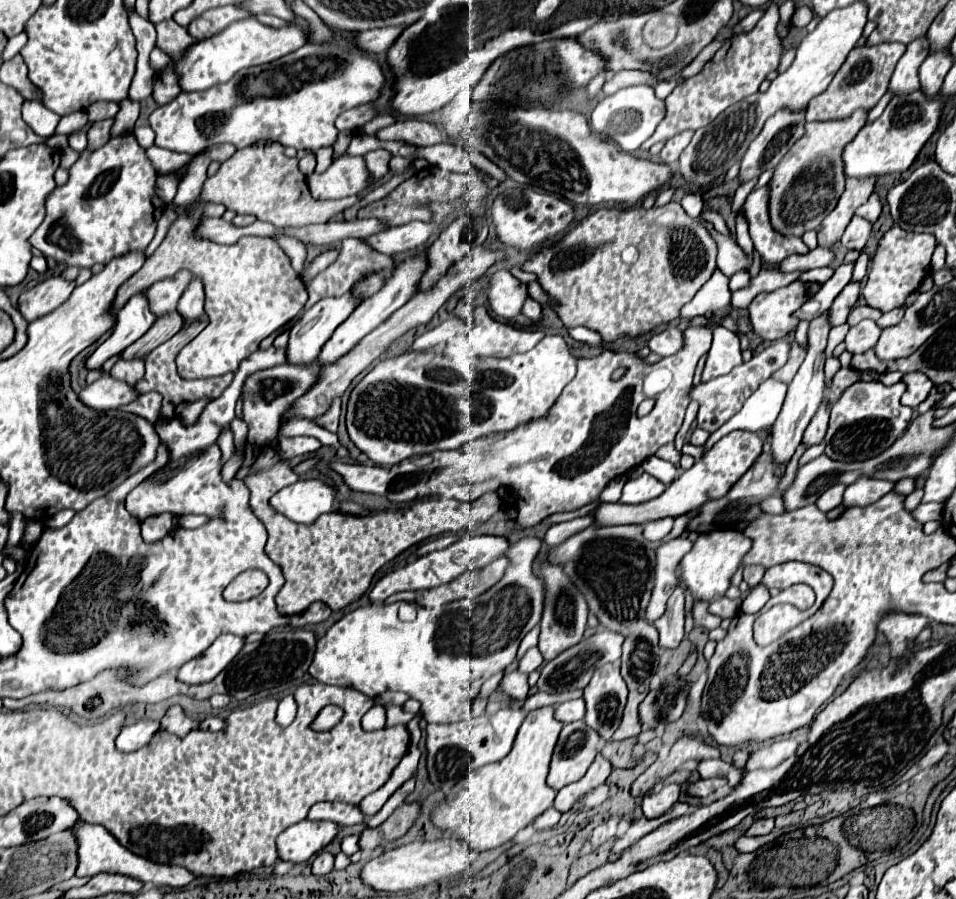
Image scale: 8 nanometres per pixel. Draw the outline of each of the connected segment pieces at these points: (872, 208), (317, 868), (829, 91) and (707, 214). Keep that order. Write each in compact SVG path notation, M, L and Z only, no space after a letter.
M873 193L873 195L869 197L869 201L867 201L865 205L861 205L861 207L859 207L855 213L857 213L859 217L867 219L869 223L875 223L875 221L877 221L877 217L881 215L881 203L879 203L877 193Z
M321 851L311 867L315 875L327 875L329 871L333 871L333 863L335 863L335 855L329 851Z
M881 43L875 47L855 47L841 69L837 71L835 79L831 85L817 97L813 97L805 109L805 119L807 121L827 121L827 119L843 119L851 115L857 109L867 109L871 111L879 99L887 93L889 79L895 71L897 61L903 57L905 45L903 43Z
M703 209L700 217L713 224L715 229L717 229L717 231L719 231L720 233L728 236L731 234L729 228L727 227L724 219L720 214L708 209Z

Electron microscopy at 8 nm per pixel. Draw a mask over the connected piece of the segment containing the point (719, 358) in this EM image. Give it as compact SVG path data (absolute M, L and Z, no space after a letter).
M723 325L712 326L712 331L713 339L709 355L707 355L705 371L703 371L703 381L711 377L719 377L727 373L731 367L743 363L737 333L725 329Z

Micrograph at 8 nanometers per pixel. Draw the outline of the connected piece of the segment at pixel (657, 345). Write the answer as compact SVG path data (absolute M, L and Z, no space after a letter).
M667 327L653 333L653 337L649 339L649 349L661 357L677 353L677 349L683 349L683 331L679 331L677 327Z

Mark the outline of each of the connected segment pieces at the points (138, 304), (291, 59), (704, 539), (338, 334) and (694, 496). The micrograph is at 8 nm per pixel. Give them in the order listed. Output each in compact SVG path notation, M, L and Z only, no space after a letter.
M139 293L131 297L127 305L117 313L117 323L113 327L113 333L91 353L85 367L89 371L99 371L107 359L123 353L123 349L127 349L131 343L143 337L143 333L147 333L147 329L151 329L153 323L155 317L149 311L145 295Z
M307 43L295 53L281 57L279 61L271 61L271 65L241 69L239 73L235 73L235 77L231 77L231 81L215 85L203 93L181 91L171 103L157 107L151 113L149 123L151 129L155 131L155 145L189 155L197 155L199 151L215 143L233 143L237 149L243 149L255 141L261 141L255 137L277 141L283 147L317 151L321 147L333 147L333 143L337 141L339 131L335 129L335 119L339 117L339 113L373 101L383 85L385 75L381 71L381 65L373 61L369 55L361 53L359 49L341 47L333 43L329 45Z
M715 529L711 533L701 533L693 543L693 549L681 559L681 581L687 585L691 595L699 601L715 601L725 595L731 587L731 577L739 569L745 553L751 549L751 539L735 529Z
M415 255L415 257L405 259L403 263L399 263L399 265L393 269L393 273L391 273L391 277L387 279L387 283L385 283L375 295L371 295L367 301L361 301L361 305L335 329L335 333L331 335L331 339L323 345L317 363L319 363L321 367L323 367L323 365L329 365L329 363L335 363L339 357L347 355L367 333L371 333L377 325L381 325L393 311L397 311L399 307L403 307L403 305L415 295L417 283L419 283L425 267L427 267L427 261L425 261L423 255Z
M731 431L721 441L717 441L701 459L695 461L691 469L687 469L681 477L677 477L657 499L639 503L639 505L625 505L625 503L601 503L593 515L593 525L627 525L627 523L647 523L661 517L677 517L683 513L689 513L693 509L699 509L703 503L711 499L723 497L731 485L753 465L753 461L763 451L763 435L765 431L753 433L753 431Z

